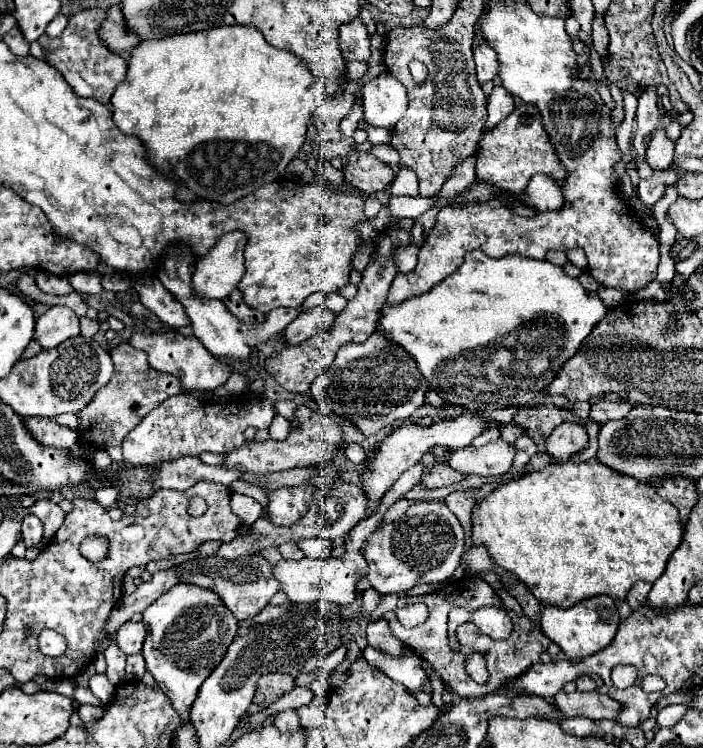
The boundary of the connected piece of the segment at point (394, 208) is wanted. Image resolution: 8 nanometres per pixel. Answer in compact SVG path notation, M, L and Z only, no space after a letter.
M401 196L401 198L391 198L389 202L389 212L397 218L419 218L425 210L431 208L431 198L423 196Z

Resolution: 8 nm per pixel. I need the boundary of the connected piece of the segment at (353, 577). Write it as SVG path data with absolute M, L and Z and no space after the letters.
M381 504L377 508L377 512L373 516L369 516L367 520L359 522L359 526L355 526L351 530L351 534L347 534L345 540L345 554L341 558L327 558L327 560L313 560L313 558L303 558L303 560L283 560L277 562L273 568L275 578L281 582L283 592L287 594L287 598L291 602L315 602L315 600L331 600L337 604L351 604L357 596L357 584L363 576L367 576L367 562L361 556L359 548L363 546L363 540L367 540L367 536L379 526L379 522L383 520L385 514L385 506Z

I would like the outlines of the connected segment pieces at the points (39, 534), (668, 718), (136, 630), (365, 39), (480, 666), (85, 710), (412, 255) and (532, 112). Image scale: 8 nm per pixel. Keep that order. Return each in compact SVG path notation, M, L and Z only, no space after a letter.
M33 514L23 516L21 534L23 534L23 538L25 538L25 546L27 546L27 548L39 546L41 538L43 538L43 522L41 522L37 516L33 516Z
M667 706L663 710L659 710L659 716L657 716L657 724L663 728L663 726L673 726L675 722L679 722L679 718L687 712L687 706Z
M125 622L119 630L117 630L117 646L125 652L125 654L139 654L143 640L147 636L147 628L143 622Z
M355 18L351 24L343 24L339 46L345 60L369 60L371 38L361 18Z
M471 654L467 658L467 666L465 670L469 672L469 676L479 682L479 684L485 684L489 680L489 674L487 674L487 668L485 668L485 660L481 654Z
M79 706L77 714L79 718L87 724L87 722L93 722L95 718L99 718L99 714L103 712L103 708L97 708L97 706Z
M409 242L405 246L395 246L393 248L393 260L399 272L411 272L417 264L417 254L419 254L419 244Z
M519 104L513 110L513 114L509 114L495 128L487 130L481 138L475 158L477 158L477 170L475 170L477 180L489 182L495 188L513 192L517 196L525 192L531 176L535 174L547 174L555 182L563 182L563 176L567 176L563 166L559 166L559 158L555 158L555 150L549 144L547 132L543 130L539 108L531 104Z

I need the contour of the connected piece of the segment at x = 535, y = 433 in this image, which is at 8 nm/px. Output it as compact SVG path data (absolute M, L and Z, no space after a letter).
M531 404L531 406L519 408L513 418L513 422L527 428L527 434L537 442L539 452L545 452L545 438L551 434L553 428L573 420L585 424L585 420L577 418L571 410L557 408L553 404Z

